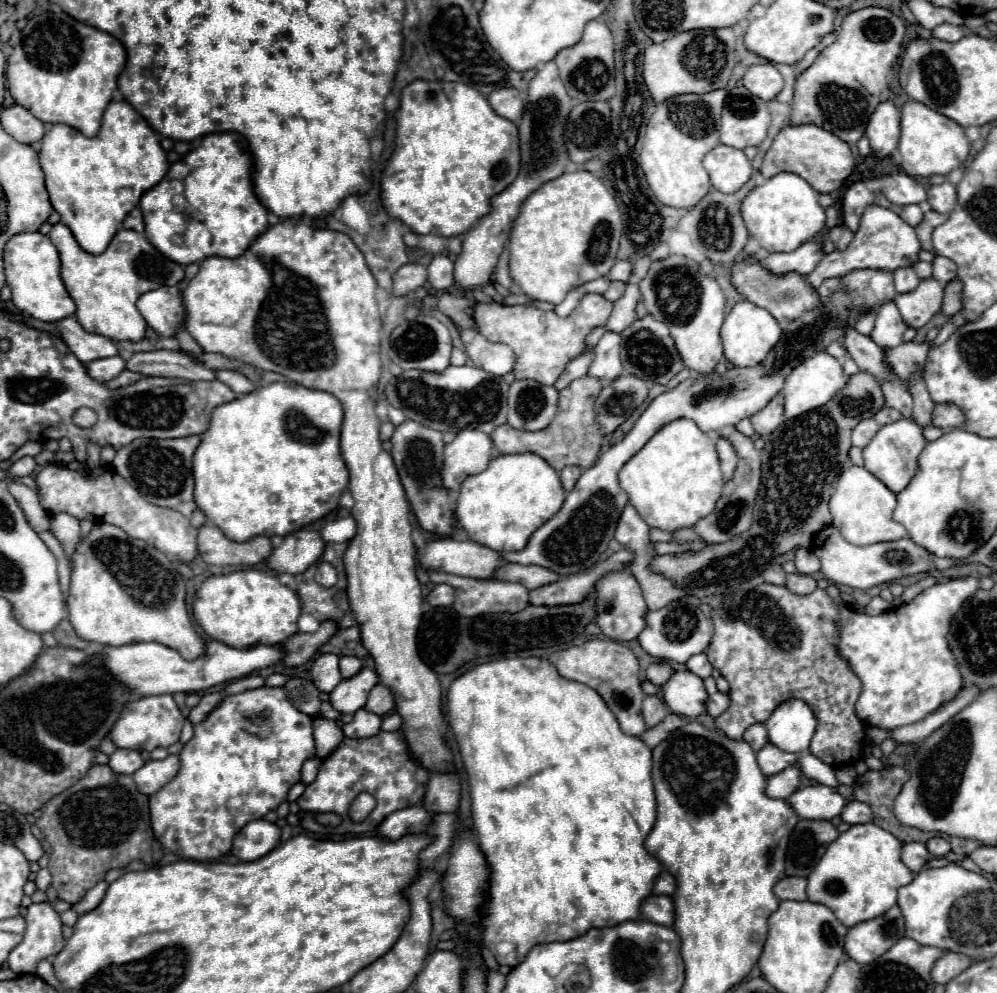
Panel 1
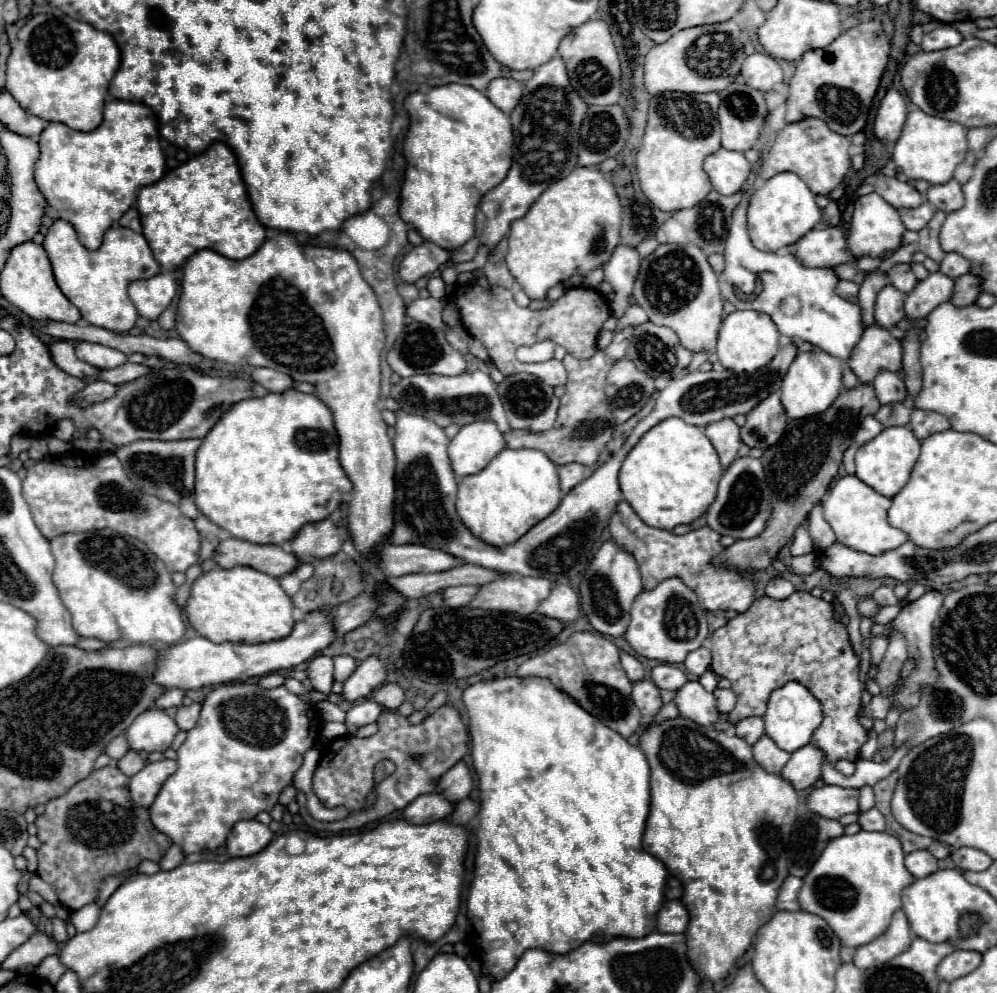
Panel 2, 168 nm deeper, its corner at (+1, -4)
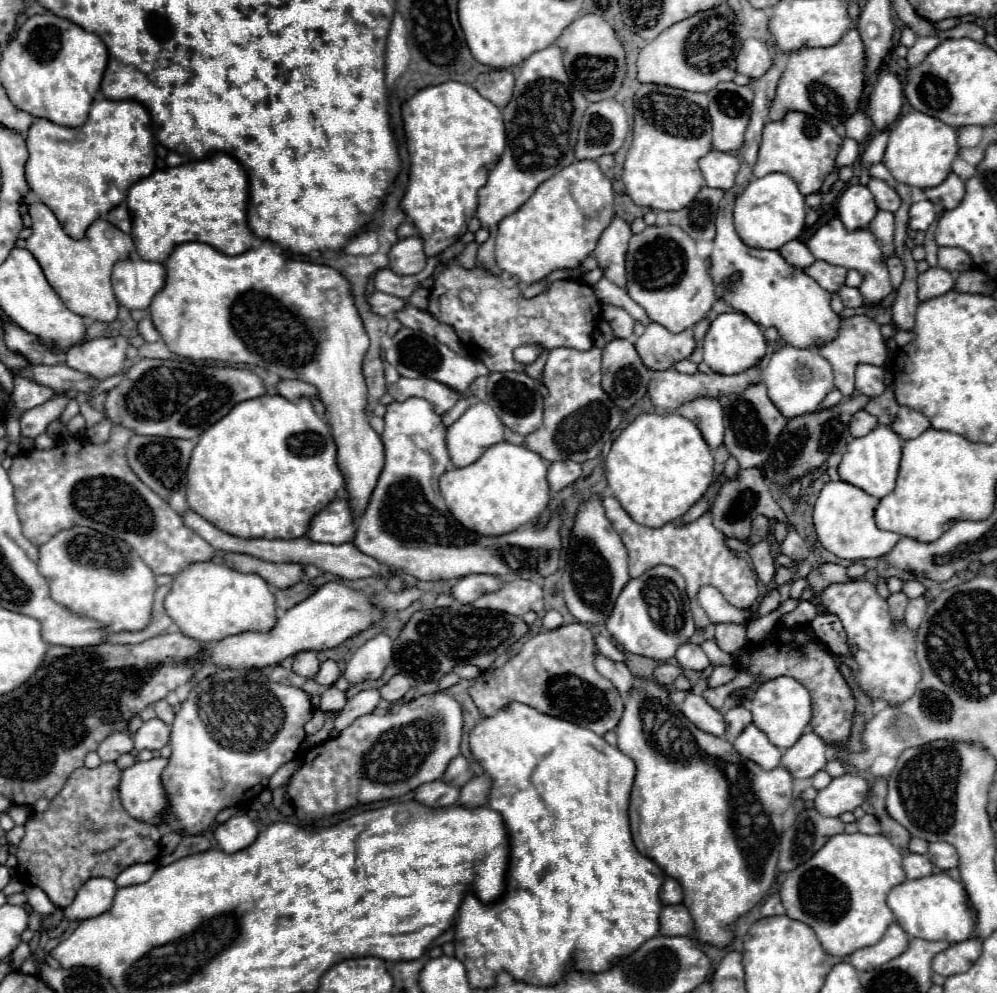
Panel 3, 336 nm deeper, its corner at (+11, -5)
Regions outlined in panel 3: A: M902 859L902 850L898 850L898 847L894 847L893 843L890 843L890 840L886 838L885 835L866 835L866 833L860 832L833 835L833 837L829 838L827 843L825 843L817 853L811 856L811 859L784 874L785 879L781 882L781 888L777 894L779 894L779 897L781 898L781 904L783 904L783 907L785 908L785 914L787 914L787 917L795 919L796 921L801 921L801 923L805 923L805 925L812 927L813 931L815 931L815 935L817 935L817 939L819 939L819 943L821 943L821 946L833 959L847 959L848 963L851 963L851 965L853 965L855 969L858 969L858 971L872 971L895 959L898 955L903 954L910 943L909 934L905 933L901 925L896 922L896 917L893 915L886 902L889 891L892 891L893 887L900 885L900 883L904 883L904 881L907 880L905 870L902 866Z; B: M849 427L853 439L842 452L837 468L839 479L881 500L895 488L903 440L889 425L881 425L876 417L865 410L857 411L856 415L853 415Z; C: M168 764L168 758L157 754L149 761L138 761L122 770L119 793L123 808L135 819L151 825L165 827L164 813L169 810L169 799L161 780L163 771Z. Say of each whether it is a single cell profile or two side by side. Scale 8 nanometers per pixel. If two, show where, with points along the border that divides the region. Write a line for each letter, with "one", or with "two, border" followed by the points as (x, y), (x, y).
A: two, border (895, 922), (893, 921), (886, 928), (878, 941), (858, 948), (847, 958)
B: two, border (880, 424), (868, 433), (853, 438)
C: one

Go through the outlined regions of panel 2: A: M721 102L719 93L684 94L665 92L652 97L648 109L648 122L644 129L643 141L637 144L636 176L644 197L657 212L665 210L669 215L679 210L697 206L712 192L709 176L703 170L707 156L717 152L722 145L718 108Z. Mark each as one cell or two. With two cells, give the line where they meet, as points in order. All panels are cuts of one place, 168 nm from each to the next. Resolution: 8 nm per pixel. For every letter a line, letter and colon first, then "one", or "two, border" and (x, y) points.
A: one

